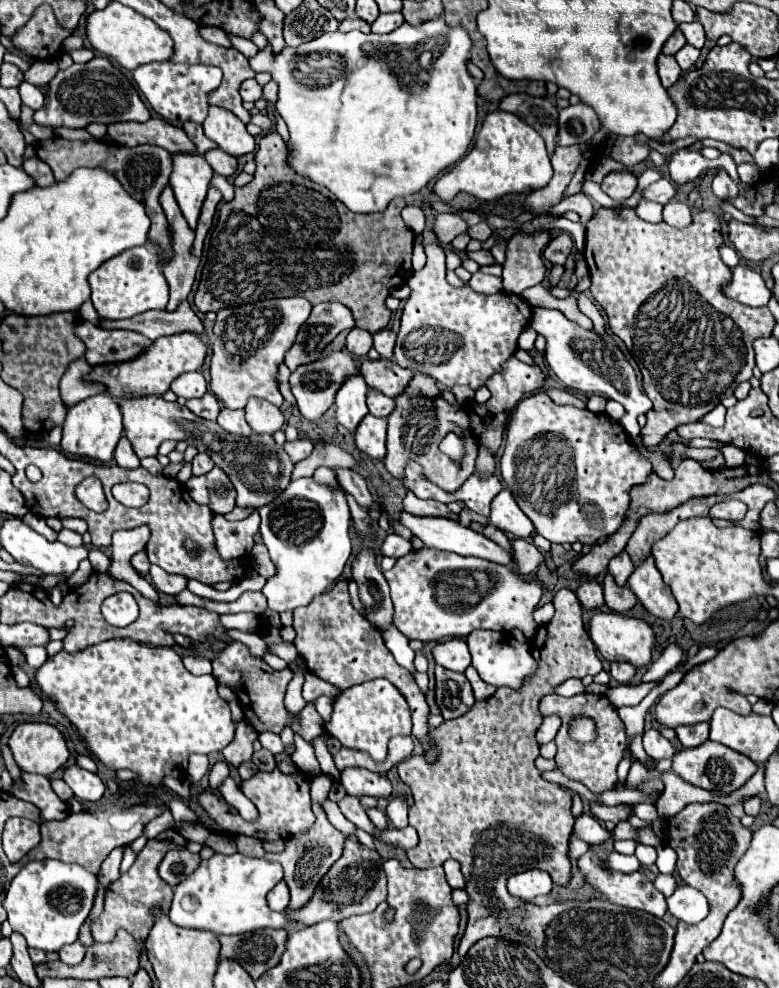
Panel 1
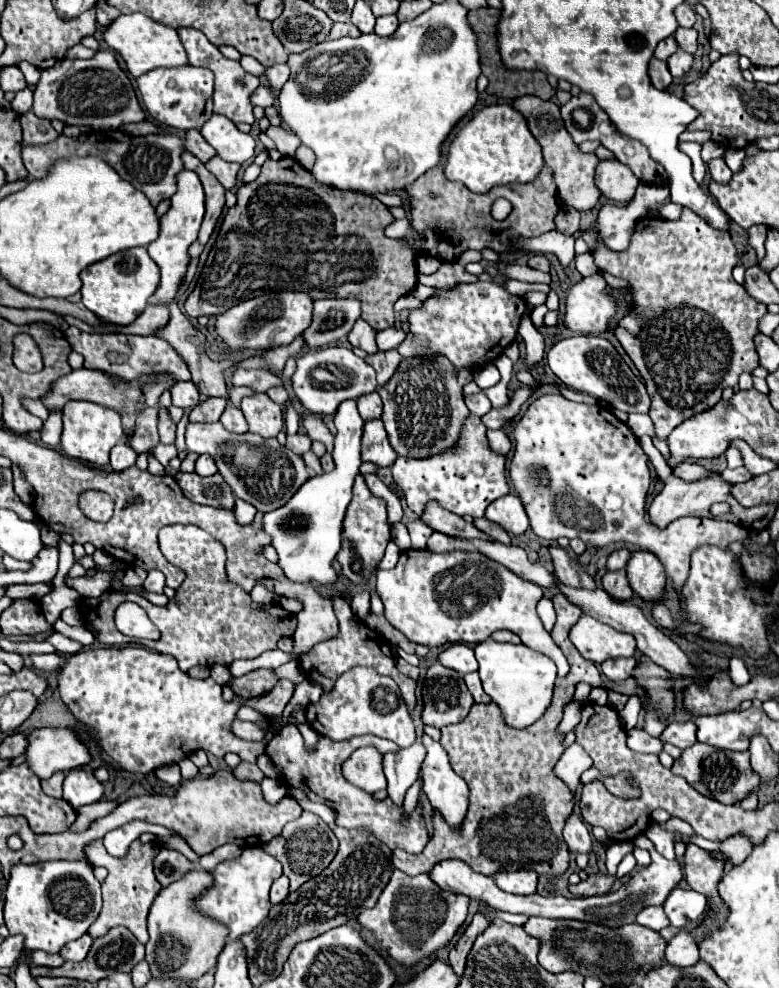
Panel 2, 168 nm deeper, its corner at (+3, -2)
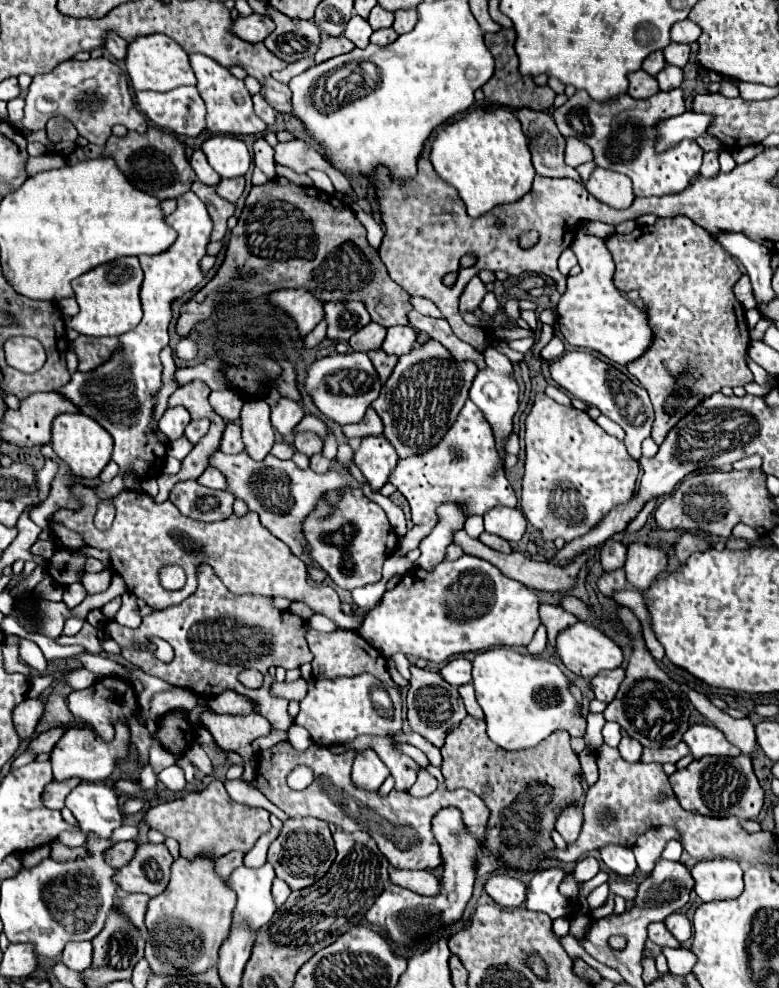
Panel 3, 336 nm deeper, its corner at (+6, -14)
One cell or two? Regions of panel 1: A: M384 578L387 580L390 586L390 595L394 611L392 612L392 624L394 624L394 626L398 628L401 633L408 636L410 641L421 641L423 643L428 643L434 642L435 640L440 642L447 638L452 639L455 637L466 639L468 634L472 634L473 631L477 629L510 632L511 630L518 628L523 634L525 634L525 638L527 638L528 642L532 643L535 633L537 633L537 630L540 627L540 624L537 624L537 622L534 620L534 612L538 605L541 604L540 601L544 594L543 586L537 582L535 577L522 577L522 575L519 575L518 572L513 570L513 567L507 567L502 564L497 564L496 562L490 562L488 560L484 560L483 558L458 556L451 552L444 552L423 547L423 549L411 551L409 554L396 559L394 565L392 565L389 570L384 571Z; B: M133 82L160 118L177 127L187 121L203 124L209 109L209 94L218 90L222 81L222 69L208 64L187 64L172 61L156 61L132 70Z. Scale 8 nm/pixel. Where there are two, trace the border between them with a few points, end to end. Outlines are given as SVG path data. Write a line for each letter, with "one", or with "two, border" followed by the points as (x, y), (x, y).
A: one
B: one

